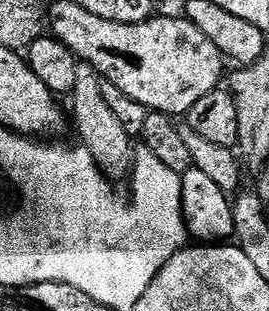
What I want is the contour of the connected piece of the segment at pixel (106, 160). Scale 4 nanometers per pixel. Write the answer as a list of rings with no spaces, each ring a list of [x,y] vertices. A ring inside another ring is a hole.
[[[79,63],[79,65],[76,67],[76,85],[73,90],[68,94],[68,100],[70,100],[70,109],[68,105],[68,113],[70,116],[70,113],[72,116],[74,116],[74,125],[76,128],[78,128],[78,137],[77,140],[82,144],[83,147],[88,150],[88,152],[92,155],[92,159],[95,161],[95,163],[98,164],[98,169],[100,172],[103,173],[104,176],[106,176],[111,182],[118,183],[118,180],[121,179],[121,177],[129,178],[132,173],[132,162],[136,156],[136,145],[135,142],[131,139],[130,136],[124,131],[124,127],[121,126],[121,124],[118,122],[118,120],[115,118],[114,112],[109,109],[108,103],[104,100],[104,95],[100,95],[100,83],[102,82],[103,78],[98,74],[97,71],[95,71],[91,65],[85,64],[85,63]]]

